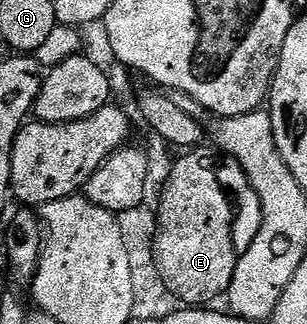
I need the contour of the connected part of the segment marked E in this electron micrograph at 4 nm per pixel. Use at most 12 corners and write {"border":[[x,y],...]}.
{"border":[[188,151],[160,189],[154,259],[177,302],[234,279],[232,205]]}

